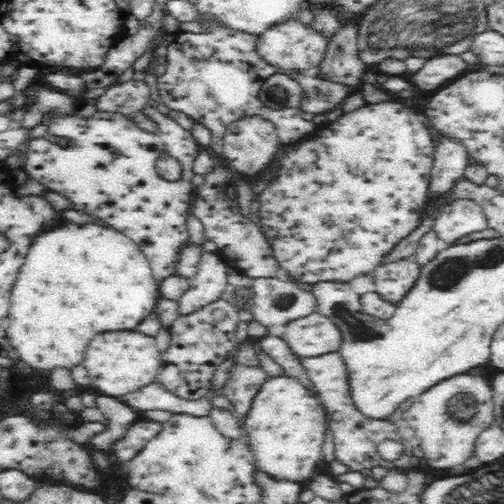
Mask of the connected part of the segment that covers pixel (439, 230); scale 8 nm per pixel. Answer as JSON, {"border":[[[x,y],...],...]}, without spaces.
{"border":[[[456,201],[439,212],[432,232],[447,249],[487,226],[486,217],[478,205],[472,204],[472,201]]]}

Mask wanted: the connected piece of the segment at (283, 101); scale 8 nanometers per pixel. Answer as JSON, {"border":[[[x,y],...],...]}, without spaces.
{"border":[[[284,72],[267,78],[259,94],[259,100],[276,109],[300,109],[304,90],[298,82]]]}

